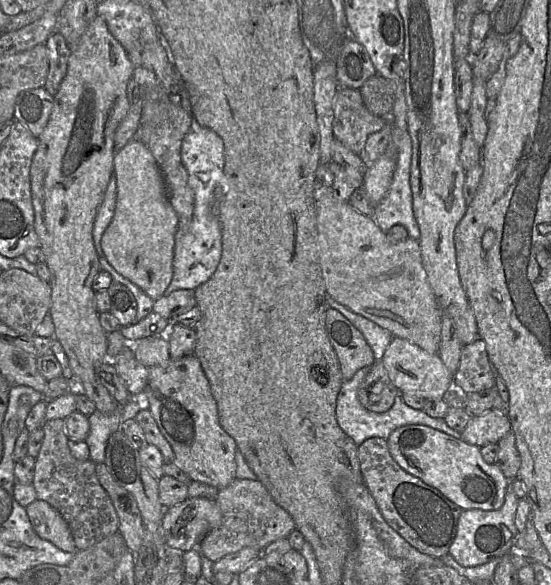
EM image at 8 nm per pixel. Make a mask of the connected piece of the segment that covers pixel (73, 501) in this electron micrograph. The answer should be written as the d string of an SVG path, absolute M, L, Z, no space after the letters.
M45 420L41 428L44 438L36 457L32 482L37 499L47 502L59 511L71 529L76 550L86 550L119 532L116 510L96 476L96 463L90 459L82 462L72 456L68 447L69 438L65 433L65 421Z

